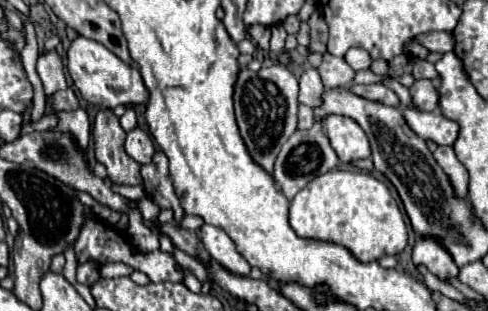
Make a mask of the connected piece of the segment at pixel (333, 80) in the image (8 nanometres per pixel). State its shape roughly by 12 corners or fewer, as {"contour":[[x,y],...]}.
{"contour":[[323,55],[325,89],[347,87],[355,71],[343,57]]}

